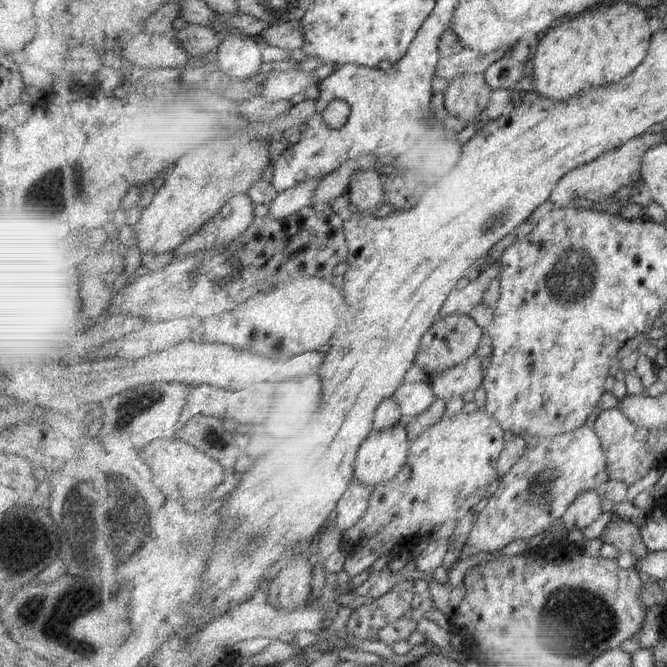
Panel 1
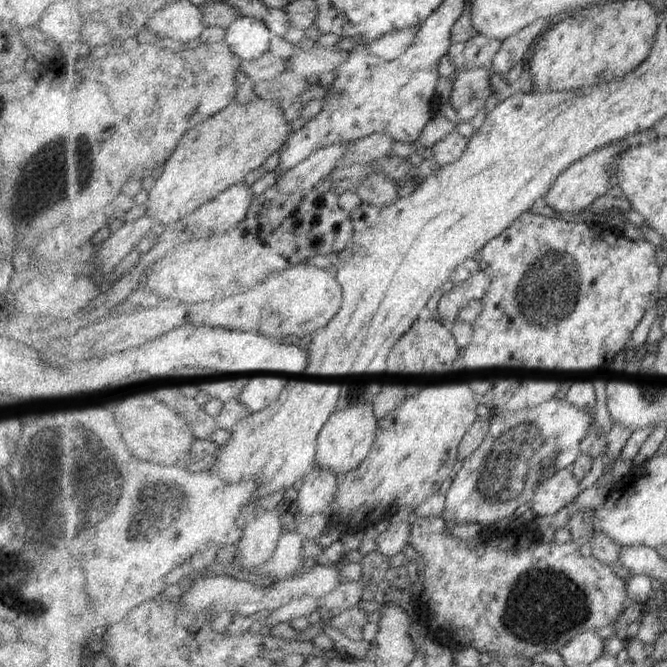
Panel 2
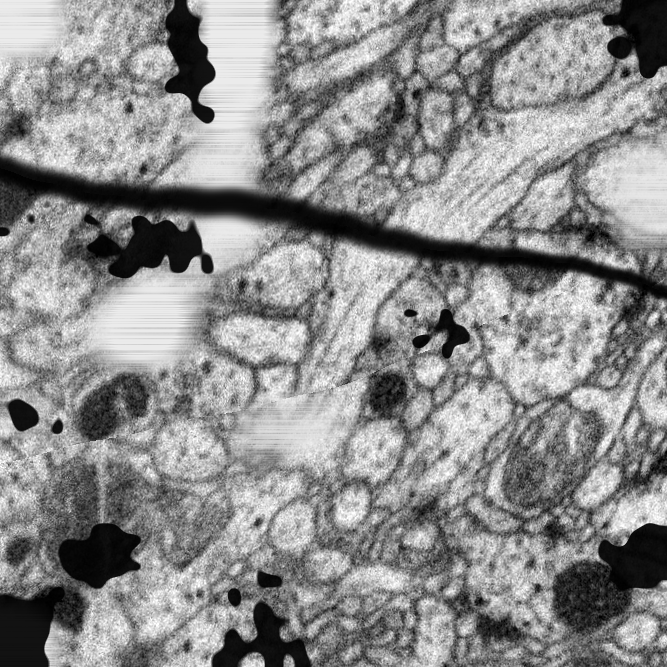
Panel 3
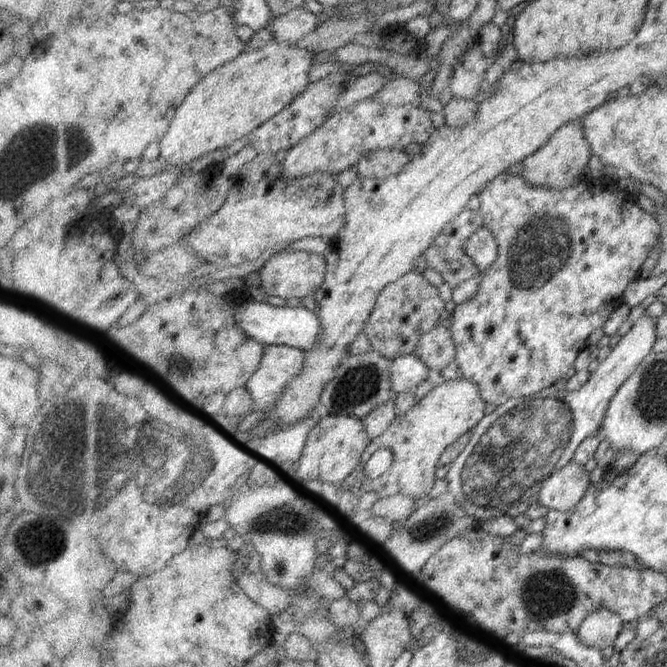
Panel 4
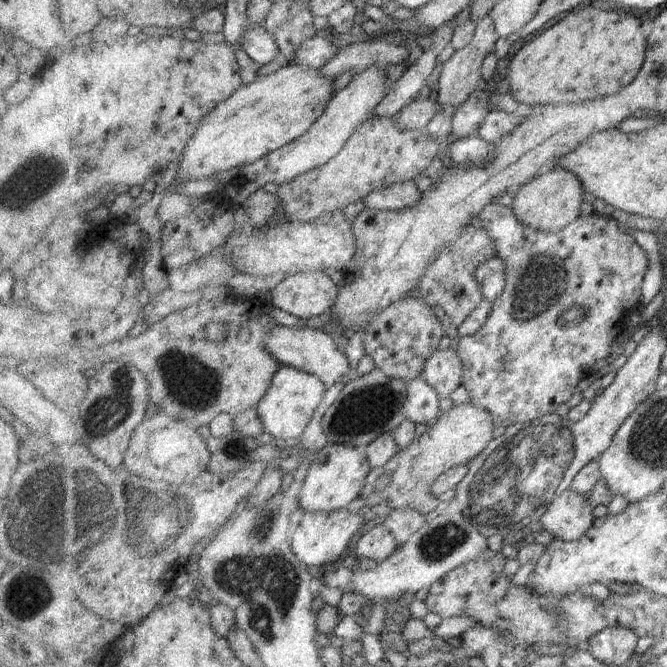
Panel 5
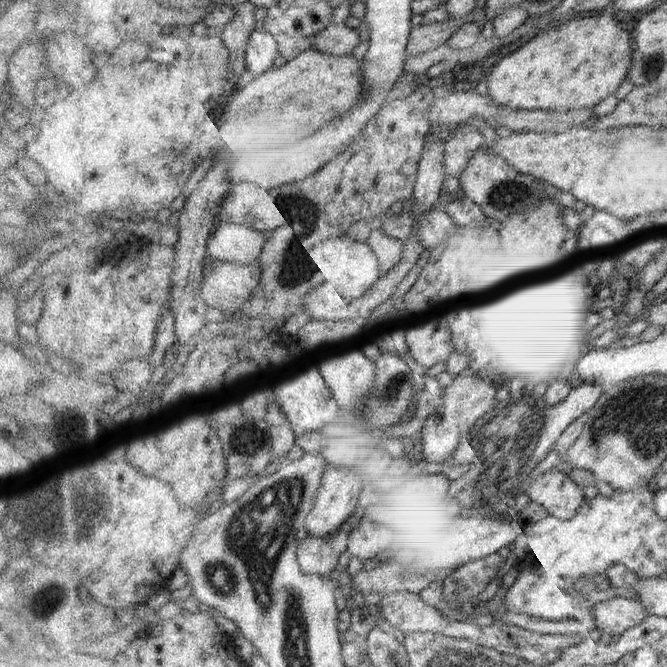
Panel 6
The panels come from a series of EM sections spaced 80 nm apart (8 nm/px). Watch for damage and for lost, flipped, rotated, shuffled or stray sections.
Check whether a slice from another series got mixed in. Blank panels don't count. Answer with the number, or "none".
none

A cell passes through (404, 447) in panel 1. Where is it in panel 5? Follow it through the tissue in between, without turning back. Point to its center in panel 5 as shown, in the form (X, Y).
(338, 474)

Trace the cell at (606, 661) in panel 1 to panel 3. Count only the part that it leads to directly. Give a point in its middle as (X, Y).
(638, 633)

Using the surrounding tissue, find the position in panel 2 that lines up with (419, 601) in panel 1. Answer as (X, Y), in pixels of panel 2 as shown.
(382, 585)

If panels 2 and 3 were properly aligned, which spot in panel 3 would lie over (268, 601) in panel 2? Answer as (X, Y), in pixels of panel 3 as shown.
(310, 605)

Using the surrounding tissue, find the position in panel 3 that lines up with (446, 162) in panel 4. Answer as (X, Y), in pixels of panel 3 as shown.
(424, 225)

